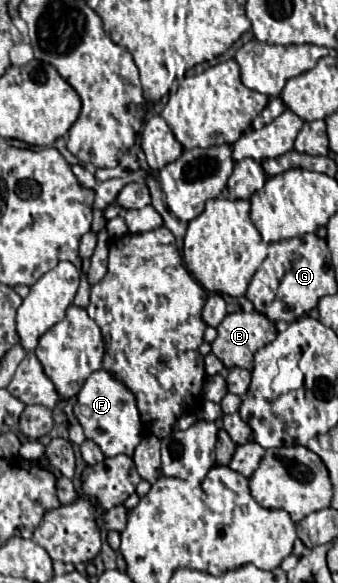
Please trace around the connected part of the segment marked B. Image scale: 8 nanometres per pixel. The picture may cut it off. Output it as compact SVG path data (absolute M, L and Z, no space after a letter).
M234 312L234 314L228 314L220 322L218 338L212 342L212 352L224 362L226 368L238 366L238 368L252 370L254 354L262 346L270 344L274 338L276 338L276 326L264 314L260 314L260 312Z

